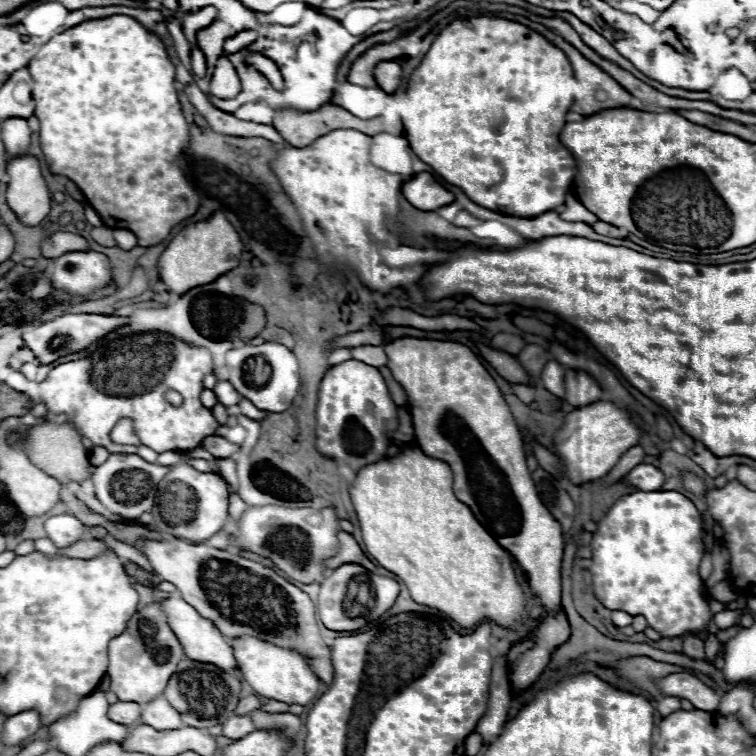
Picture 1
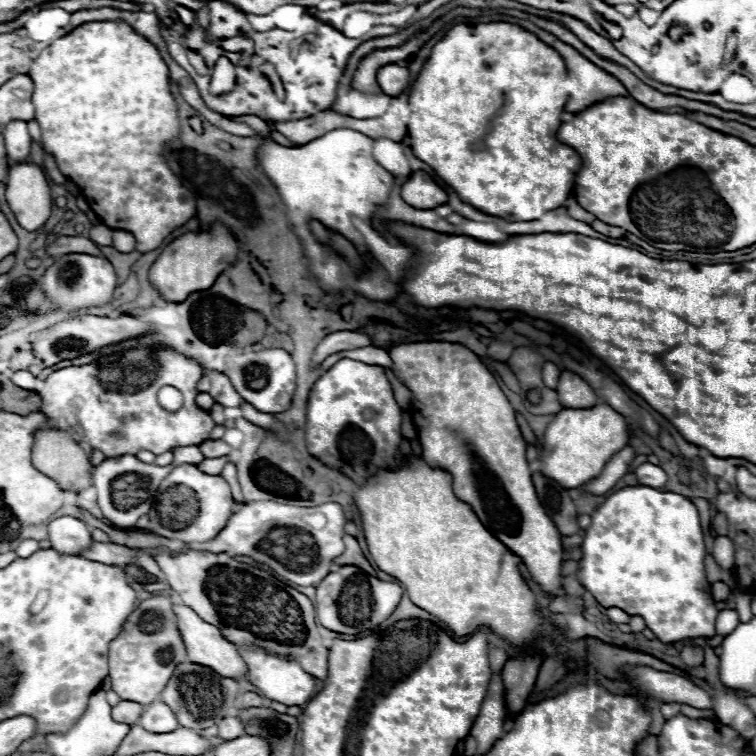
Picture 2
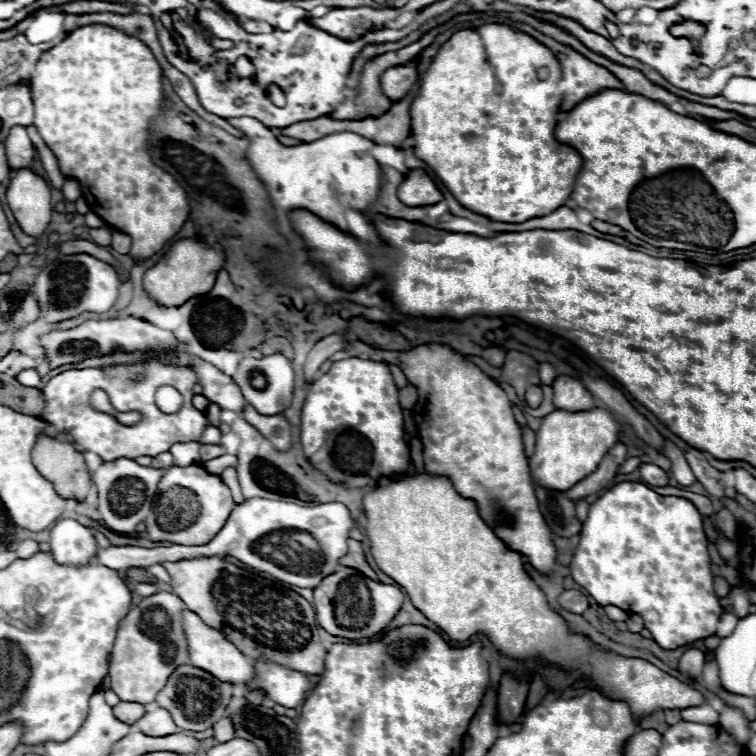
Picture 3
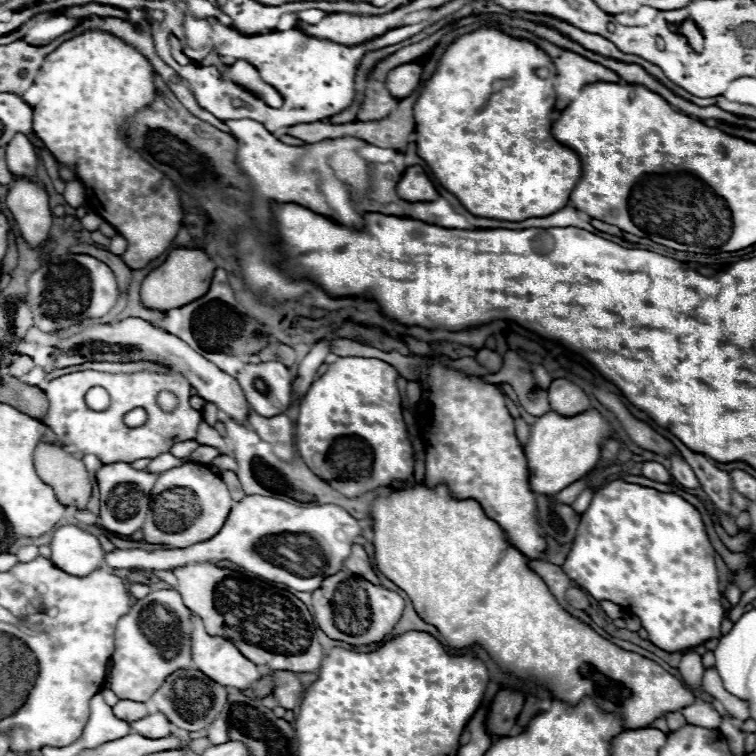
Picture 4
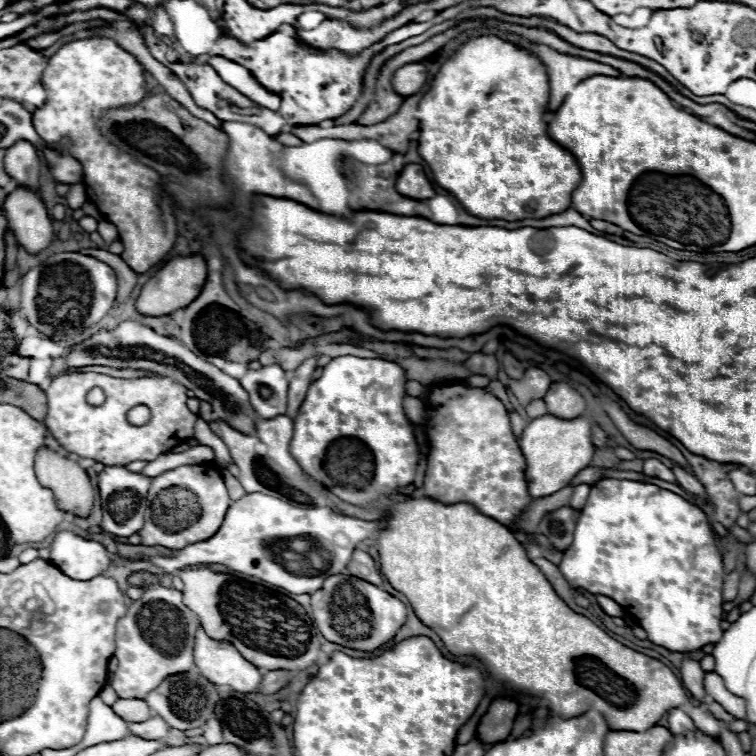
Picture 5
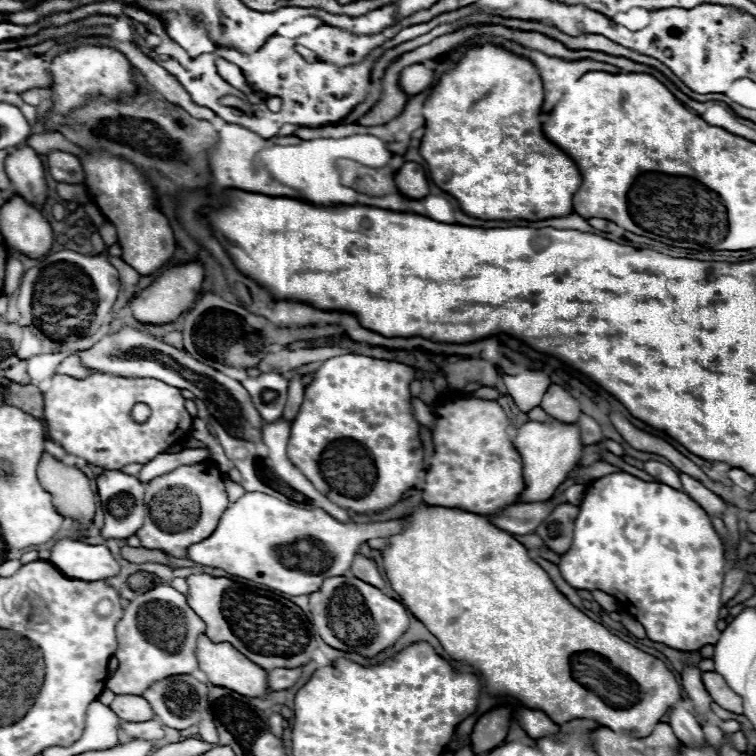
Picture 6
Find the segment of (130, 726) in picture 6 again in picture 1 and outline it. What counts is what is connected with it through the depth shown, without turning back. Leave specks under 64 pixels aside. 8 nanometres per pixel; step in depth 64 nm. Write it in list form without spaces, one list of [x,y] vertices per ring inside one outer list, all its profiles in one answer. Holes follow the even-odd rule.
[[[160,696],[148,704],[142,704],[142,724],[152,726],[154,730],[176,730],[176,726],[184,726],[180,714]]]

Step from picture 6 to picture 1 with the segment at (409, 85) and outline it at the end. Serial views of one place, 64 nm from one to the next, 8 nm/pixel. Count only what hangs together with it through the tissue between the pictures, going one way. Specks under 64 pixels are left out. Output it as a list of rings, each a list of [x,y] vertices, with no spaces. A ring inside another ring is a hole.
[[[380,62],[374,68],[374,78],[384,92],[392,94],[402,84],[402,66],[398,62]]]

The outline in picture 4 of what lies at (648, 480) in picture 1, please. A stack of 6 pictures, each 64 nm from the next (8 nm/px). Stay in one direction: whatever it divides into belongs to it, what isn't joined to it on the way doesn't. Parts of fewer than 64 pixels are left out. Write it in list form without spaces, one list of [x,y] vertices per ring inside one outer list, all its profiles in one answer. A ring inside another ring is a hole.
[[[644,462],[642,476],[650,478],[650,480],[656,480],[656,482],[664,482],[664,484],[672,482],[670,472],[668,472],[668,470],[666,470],[662,464],[658,464],[658,462]]]

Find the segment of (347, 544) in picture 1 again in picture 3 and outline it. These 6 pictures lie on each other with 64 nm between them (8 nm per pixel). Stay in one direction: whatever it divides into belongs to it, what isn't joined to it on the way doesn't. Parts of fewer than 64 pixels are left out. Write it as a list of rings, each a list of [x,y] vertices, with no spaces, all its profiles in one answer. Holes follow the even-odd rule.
[[[352,538],[348,540],[348,554],[340,558],[340,564],[342,564],[342,566],[348,566],[348,568],[354,568],[354,570],[360,570],[366,578],[376,580],[376,574],[374,574],[374,570],[370,568],[370,564],[366,562],[366,556],[364,556],[364,550],[362,550],[360,542],[356,542],[356,540],[352,540]]]

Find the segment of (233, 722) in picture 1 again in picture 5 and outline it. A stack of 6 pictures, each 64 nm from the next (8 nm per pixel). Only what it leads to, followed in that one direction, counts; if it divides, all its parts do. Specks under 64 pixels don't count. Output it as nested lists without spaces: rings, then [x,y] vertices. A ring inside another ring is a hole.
[[[208,720],[204,724],[204,738],[208,744],[222,744],[222,730],[218,720]]]

